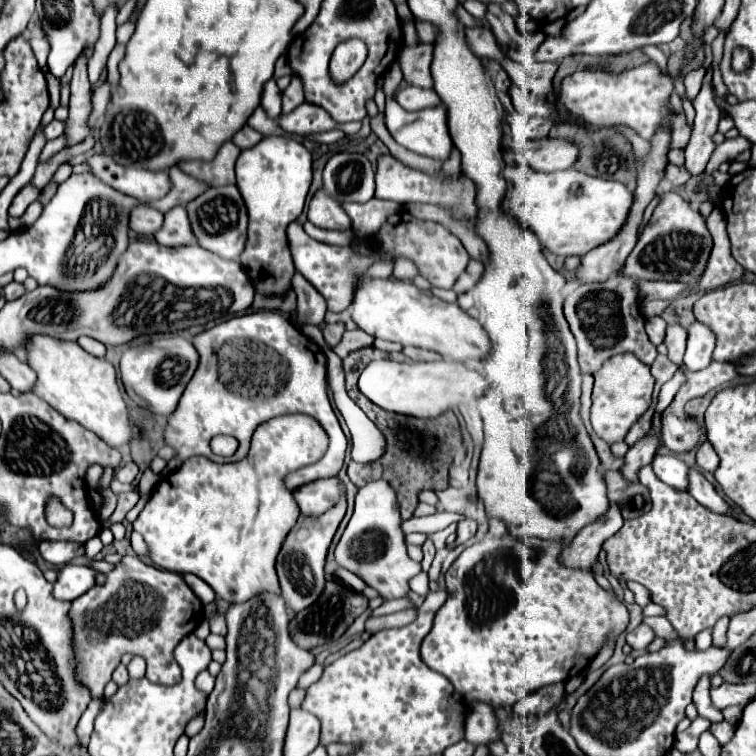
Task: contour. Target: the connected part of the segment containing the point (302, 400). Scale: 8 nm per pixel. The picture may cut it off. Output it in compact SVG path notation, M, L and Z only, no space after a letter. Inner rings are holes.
M257 311L215 325L195 335L191 343L197 347L199 365L179 401L179 407L169 415L167 427L163 431L165 445L173 447L175 451L175 457L167 461L165 473L175 471L185 459L193 455L203 455L215 463L241 461L249 453L253 431L261 423L285 413L311 415L321 423L321 427L325 427L329 435L329 449L325 457L309 467L289 473L285 487L295 491L295 487L317 479L335 477L339 473L347 451L347 439L327 397L327 375L325 369L315 369L317 359L309 347L311 341L301 331L297 331L289 319L275 311ZM261 343L265 343L265 347L285 363L283 369L277 369L275 363L269 363L269 357L261 355ZM215 435L235 437L239 441L235 455L213 455L209 441Z

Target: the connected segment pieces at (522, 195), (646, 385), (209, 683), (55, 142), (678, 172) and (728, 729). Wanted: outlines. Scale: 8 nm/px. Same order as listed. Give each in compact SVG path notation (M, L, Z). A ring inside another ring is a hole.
M505 149L501 159L505 159L505 171L501 171L501 175L505 175L511 185L505 201L505 213L513 215L521 227L529 227L541 245L555 255L567 257L589 253L601 243L613 239L629 215L633 195L617 181L597 179L575 169L539 173L511 149Z
M623 353L609 359L597 373L595 373L595 387L593 387L593 407L591 407L591 425L595 433L605 439L607 443L623 441L631 425L647 411L653 393L653 375L649 373L649 365L641 363L635 355Z
M203 671L197 679L195 679L195 687L197 689L201 689L203 693L211 693L211 689L213 689L213 685L215 685L215 677L211 677L207 671Z
M65 133L63 135L59 135L57 139L51 139L51 141L47 141L47 145L45 145L45 149L43 149L43 153L41 153L41 159L39 161L45 161L45 159L49 159L49 157L53 157L57 151L61 151L65 147Z
M669 163L667 171L665 171L665 177L673 183L673 187L681 187L689 179L689 173L683 167L677 167L677 165Z
M721 721L721 723L713 723L713 725L711 725L711 733L717 737L717 741L719 741L721 745L725 745L725 743L729 743L729 741L733 739L735 727L729 725L727 721Z

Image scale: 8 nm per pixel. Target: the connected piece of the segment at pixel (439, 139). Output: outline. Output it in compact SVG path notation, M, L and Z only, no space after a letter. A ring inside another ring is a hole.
M387 103L385 125L399 145L403 145L419 155L427 155L427 157L437 159L437 161L447 161L451 147L453 147L453 141L449 139L449 127L445 127L445 107L437 105L431 109L425 107L421 111L405 111L397 103Z

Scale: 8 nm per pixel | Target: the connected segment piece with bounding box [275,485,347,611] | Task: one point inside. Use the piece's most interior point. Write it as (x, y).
(300, 562)

